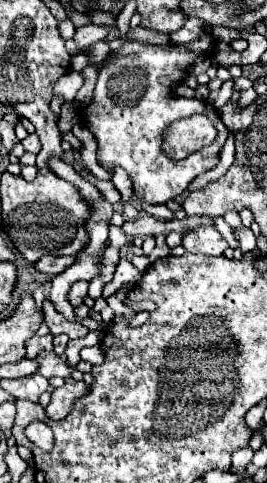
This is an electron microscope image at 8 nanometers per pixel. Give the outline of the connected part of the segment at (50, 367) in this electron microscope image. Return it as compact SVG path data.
M43 352L43 354L39 354L35 360L37 360L37 364L39 364L37 372L39 372L41 376L45 376L45 378L53 378L53 376L69 378L71 372L73 372L73 368L67 366L65 354L57 356L55 352Z

